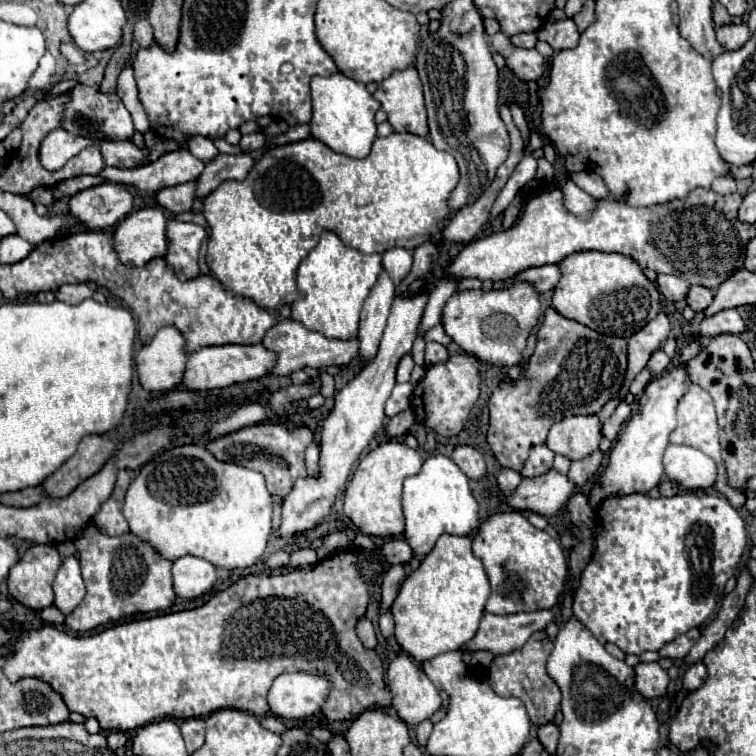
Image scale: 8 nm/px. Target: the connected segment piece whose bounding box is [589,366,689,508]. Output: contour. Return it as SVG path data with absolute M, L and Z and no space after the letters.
M677 366L671 372L665 372L647 384L643 396L633 404L631 420L619 434L617 444L609 450L609 466L591 488L591 508L595 508L603 498L607 498L607 494L645 494L659 484L663 476L663 452L669 446L669 434L677 426L677 402L687 392L687 384L689 374L685 366Z

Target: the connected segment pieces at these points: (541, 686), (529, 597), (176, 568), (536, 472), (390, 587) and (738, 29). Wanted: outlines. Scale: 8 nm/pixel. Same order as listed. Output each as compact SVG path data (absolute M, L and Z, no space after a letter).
M545 630L535 632L521 650L507 654L507 656L503 656L503 654L495 656L489 666L489 674L487 674L487 680L491 682L493 690L499 696L517 696L523 700L523 704L527 706L527 714L535 726L553 722L555 712L559 710L559 702L561 702L561 690L559 690L557 682L553 678L549 678L547 670L545 670L547 656L551 654L551 650L553 650L553 642L547 638Z
M519 510L489 516L473 536L473 554L481 558L491 584L491 596L485 604L485 612L535 612L553 608L563 596L569 574L563 548L545 530L537 530Z
M181 556L173 562L173 590L179 598L191 600L213 588L217 576L211 562L197 556Z
M543 444L543 446L533 446L529 458L525 460L525 466L521 468L521 476L541 476L547 470L553 468L553 452Z
M393 566L387 574L385 574L385 578L383 578L383 596L381 596L381 610L379 610L379 614L385 614L389 608L391 608L391 604L393 604L393 600L395 600L395 596L397 596L397 590L399 590L399 584L403 582L403 578L405 578L405 570L403 570L403 566Z
M747 24L719 26L717 40L725 50L739 50L749 40L749 28L747 28Z

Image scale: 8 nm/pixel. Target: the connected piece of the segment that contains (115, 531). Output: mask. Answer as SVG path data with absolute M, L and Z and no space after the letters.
M119 470L117 484L115 484L111 498L101 506L99 514L95 514L95 518L93 518L93 524L107 536L119 536L119 534L129 532L129 526L121 514L121 508L123 508L123 498L125 498L125 492L127 492L133 476L135 476L133 470Z

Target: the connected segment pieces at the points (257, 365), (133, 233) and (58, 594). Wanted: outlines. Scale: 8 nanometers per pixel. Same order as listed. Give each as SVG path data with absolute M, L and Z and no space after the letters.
M227 344L227 346L205 346L197 352L187 356L185 372L183 372L183 386L189 390L213 390L225 388L237 382L247 382L253 378L267 376L271 366L275 364L275 352L267 350L263 344Z
M143 208L127 214L123 222L117 224L113 232L113 250L119 256L119 262L127 266L145 266L153 258L161 258L167 254L167 236L165 236L165 222L167 218L159 208Z
M69 556L63 558L63 566L59 568L55 582L53 582L53 590L55 590L55 606L67 616L71 614L81 600L85 598L85 584L81 578L81 568L79 568L79 560Z

